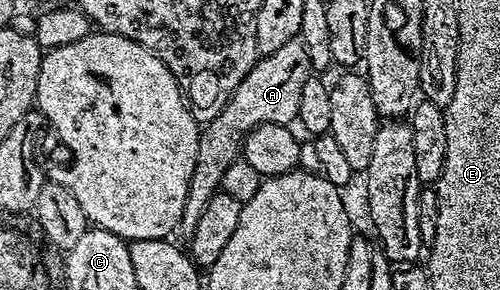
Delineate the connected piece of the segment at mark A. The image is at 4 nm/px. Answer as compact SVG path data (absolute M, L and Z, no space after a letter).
M298 36L278 48L277 52L260 57L255 67L245 76L245 80L237 84L233 96L225 104L223 111L214 120L206 123L199 135L197 164L189 180L189 196L185 196L185 212L181 223L184 231L190 232L193 228L197 228L197 220L201 220L205 204L209 204L213 195L220 193L221 176L225 176L232 161L227 155L227 146L242 147L247 134L266 122L291 126L299 117L301 88L305 88L305 80L312 77L312 74L309 54Z

